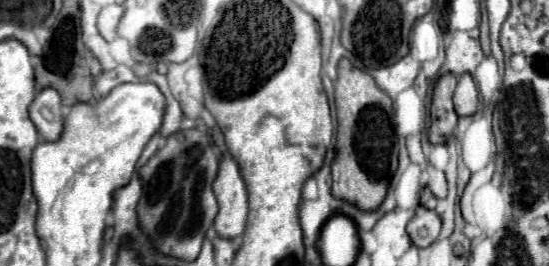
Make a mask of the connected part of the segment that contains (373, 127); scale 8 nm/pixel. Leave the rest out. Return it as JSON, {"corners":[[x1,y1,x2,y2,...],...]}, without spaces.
{"corners":[[347,59,339,63,339,77,335,83,337,109,337,155,333,169,333,197,349,201,357,209,369,213,377,211,387,195,389,181,397,171,399,147,393,139,393,103,383,93,371,75,355,69]]}

